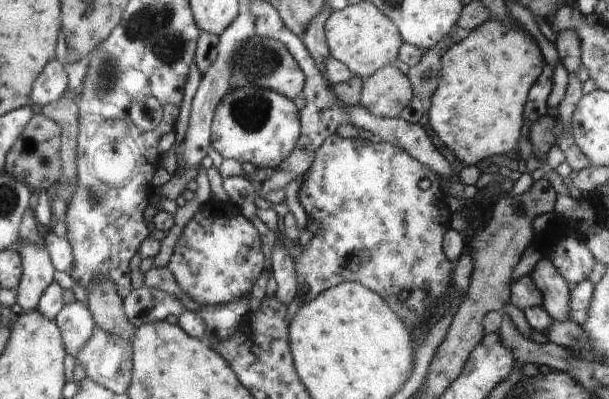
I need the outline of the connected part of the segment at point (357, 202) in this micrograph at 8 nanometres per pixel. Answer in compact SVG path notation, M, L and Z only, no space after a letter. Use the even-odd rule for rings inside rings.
M336 134L333 137L327 137L326 140L322 142L321 148L317 150L313 164L302 176L298 194L299 202L305 209L307 216L318 223L320 228L315 232L314 238L308 245L302 246L299 244L299 246L293 246L292 242L288 244L288 248L291 250L294 250L294 248L299 248L298 250L305 249L305 252L301 252L301 256L299 255L299 257L294 259L298 296L302 300L302 303L313 300L320 292L341 284L343 281L360 282L363 286L370 287L371 291L381 296L389 308L399 316L399 319L407 322L407 326L411 327L411 331L415 330L417 326L419 327L419 324L427 318L425 312L435 307L441 295L445 294L447 288L452 286L453 272L456 265L447 258L445 253L445 234L449 232L450 218L453 214L449 214L449 206L447 205L447 200L445 200L445 194L441 192L441 186L439 186L439 184L441 184L441 180L439 180L439 176L435 174L435 171L431 170L430 166L413 158L411 154L403 150L398 144L395 145L383 140L381 140L379 144L373 144L373 142L367 139L361 139L361 137L343 138ZM423 178L427 178L427 180L431 182L431 186L429 186L427 190L419 188L419 182L421 182ZM405 289L407 289L413 297L412 300L402 302L399 300L399 294L401 294L401 290Z

